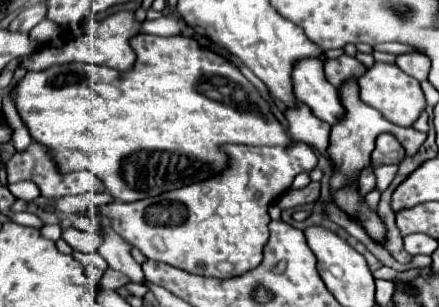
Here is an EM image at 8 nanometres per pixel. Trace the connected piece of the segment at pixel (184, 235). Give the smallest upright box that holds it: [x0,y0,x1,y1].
[101,143,317,277]

